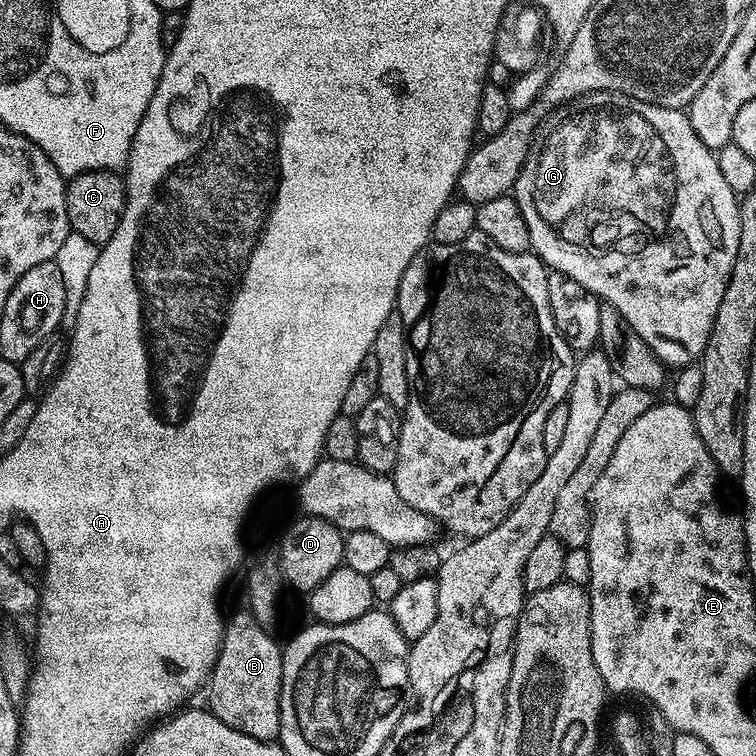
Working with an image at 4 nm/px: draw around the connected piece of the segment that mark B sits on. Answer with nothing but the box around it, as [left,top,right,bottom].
[207,610,284,741]

